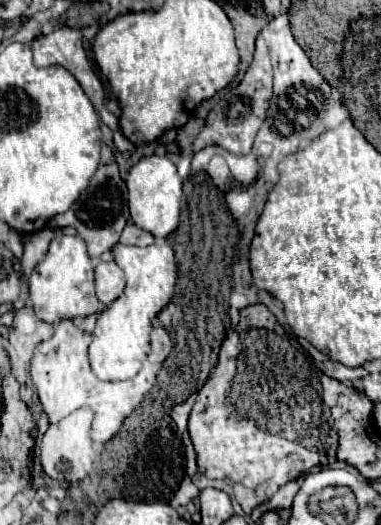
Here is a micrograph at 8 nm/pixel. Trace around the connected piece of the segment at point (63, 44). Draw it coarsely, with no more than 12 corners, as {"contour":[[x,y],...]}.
{"contour":[[57,28],[31,44],[35,66],[59,66],[77,78],[103,122],[103,86],[83,50],[79,30]]}

